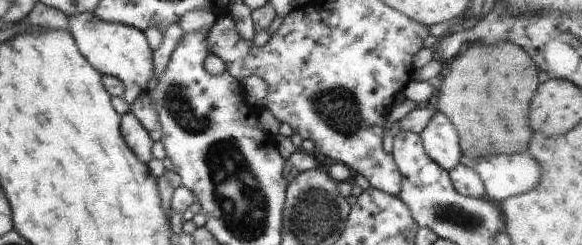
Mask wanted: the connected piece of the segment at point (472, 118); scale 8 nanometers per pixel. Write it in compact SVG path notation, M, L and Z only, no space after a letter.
M475 43L457 56L455 62L452 59L446 64L451 66L449 74L440 80L435 110L446 114L455 127L463 154L480 159L527 151L535 133L527 124L527 108L537 90L539 76L533 59L520 46L511 43L494 47Z

